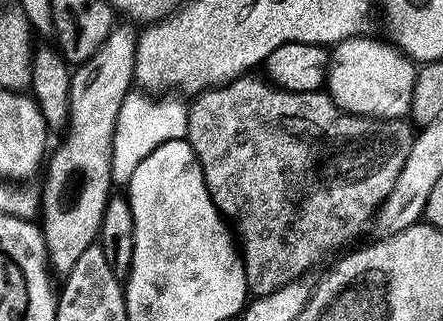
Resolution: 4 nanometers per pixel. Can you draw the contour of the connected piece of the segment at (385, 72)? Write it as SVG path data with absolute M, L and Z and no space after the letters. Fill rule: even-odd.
M370 35L348 37L332 46L329 55L329 74L325 76L324 88L329 97L344 113L353 113L356 117L378 117L384 121L395 121L409 117L411 99L415 91L418 66L396 45L386 40L376 41Z

